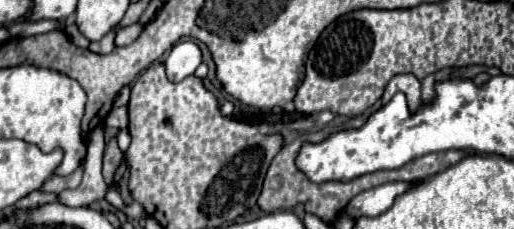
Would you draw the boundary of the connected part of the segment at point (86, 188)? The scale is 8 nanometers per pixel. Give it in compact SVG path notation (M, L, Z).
M98 126L88 136L88 154L82 184L76 190L64 190L60 200L68 206L88 206L92 202L104 200L108 186L102 178L102 156L104 156L104 128Z

